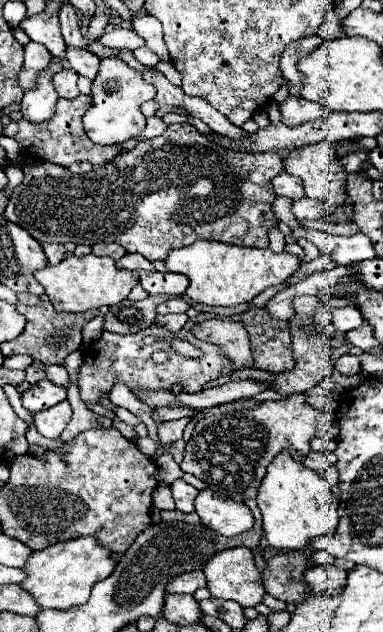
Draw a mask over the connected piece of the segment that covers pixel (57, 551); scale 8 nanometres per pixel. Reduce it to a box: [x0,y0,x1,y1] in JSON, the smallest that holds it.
[21,537,115,611]

